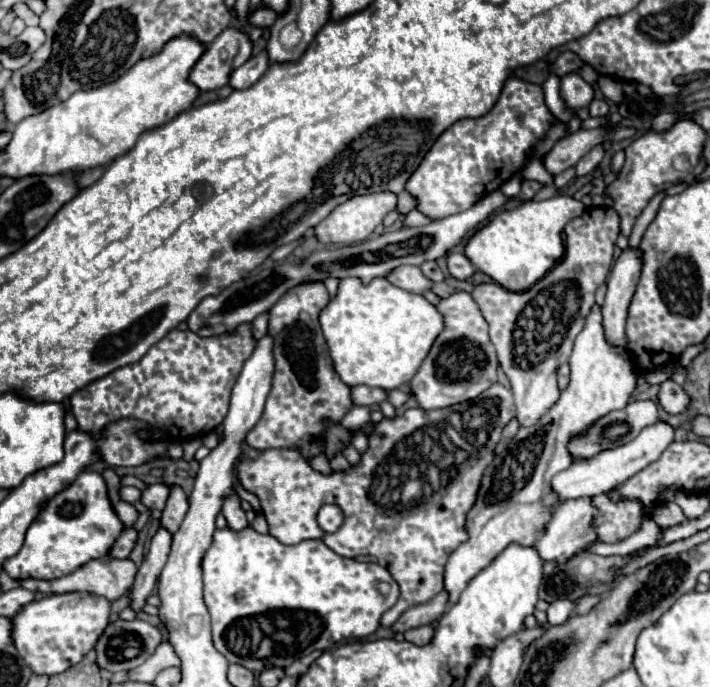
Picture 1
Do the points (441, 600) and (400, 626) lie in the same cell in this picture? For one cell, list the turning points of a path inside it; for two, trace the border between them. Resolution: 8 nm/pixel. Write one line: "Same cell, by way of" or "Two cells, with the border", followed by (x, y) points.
Same cell, by way of (419, 611)

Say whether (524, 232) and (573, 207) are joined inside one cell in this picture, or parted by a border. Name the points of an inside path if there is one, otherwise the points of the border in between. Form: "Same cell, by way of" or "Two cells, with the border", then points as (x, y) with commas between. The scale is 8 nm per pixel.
Same cell, by way of (529, 228)

